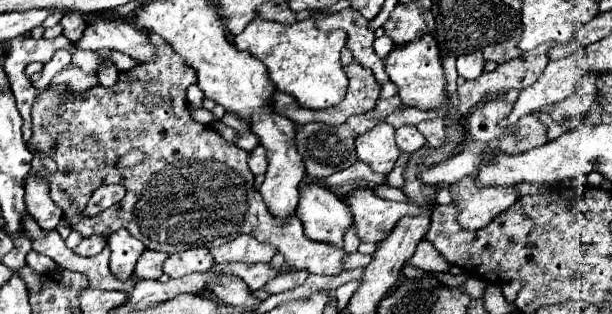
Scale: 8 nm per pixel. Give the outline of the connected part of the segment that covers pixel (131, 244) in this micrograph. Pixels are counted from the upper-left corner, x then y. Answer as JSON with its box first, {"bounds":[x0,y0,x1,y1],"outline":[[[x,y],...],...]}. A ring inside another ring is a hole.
{"bounds":[108,229,144,279],"outline":[[[120,229],[116,233],[110,235],[110,243],[108,243],[112,257],[110,257],[110,269],[118,279],[128,279],[134,271],[134,265],[138,261],[138,257],[144,253],[144,243],[138,241],[136,237],[132,237],[132,233],[128,229]]]}

